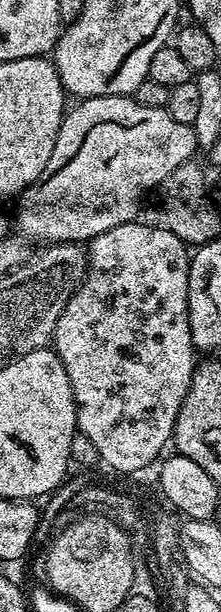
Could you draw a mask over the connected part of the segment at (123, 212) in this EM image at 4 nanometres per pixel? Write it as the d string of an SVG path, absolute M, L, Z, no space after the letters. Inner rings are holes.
M111 94L105 98L85 98L77 101L75 105L73 110L71 107L65 113L62 124L58 128L58 140L54 140L54 152L50 152L50 160L46 160L46 168L42 168L38 180L27 186L18 196L20 211L16 214L16 226L20 230L17 231L19 237L32 244L36 244L36 242L40 242L39 244L87 244L92 239L102 236L102 232L110 232L110 228L118 228L118 224L137 221L139 214L136 213L140 210L140 201L143 200L144 193L147 190L155 191L160 183L166 180L166 176L170 176L170 172L174 172L174 168L193 161L197 157L198 147L194 128L186 124L178 124L178 120L174 120L174 116L170 116L165 108L145 108L136 102L135 97L119 94Z

